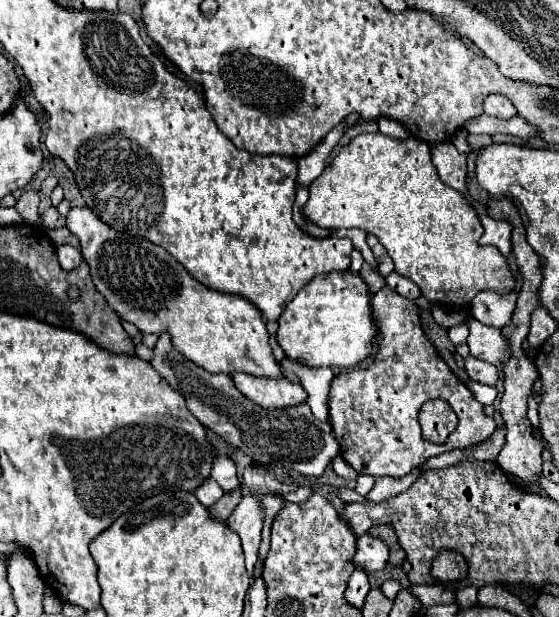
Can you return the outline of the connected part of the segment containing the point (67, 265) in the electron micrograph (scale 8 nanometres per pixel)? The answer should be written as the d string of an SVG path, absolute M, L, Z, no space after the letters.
M59 245L57 247L57 259L59 259L59 265L63 271L71 271L75 267L81 265L81 253L77 247L71 247L71 245Z

